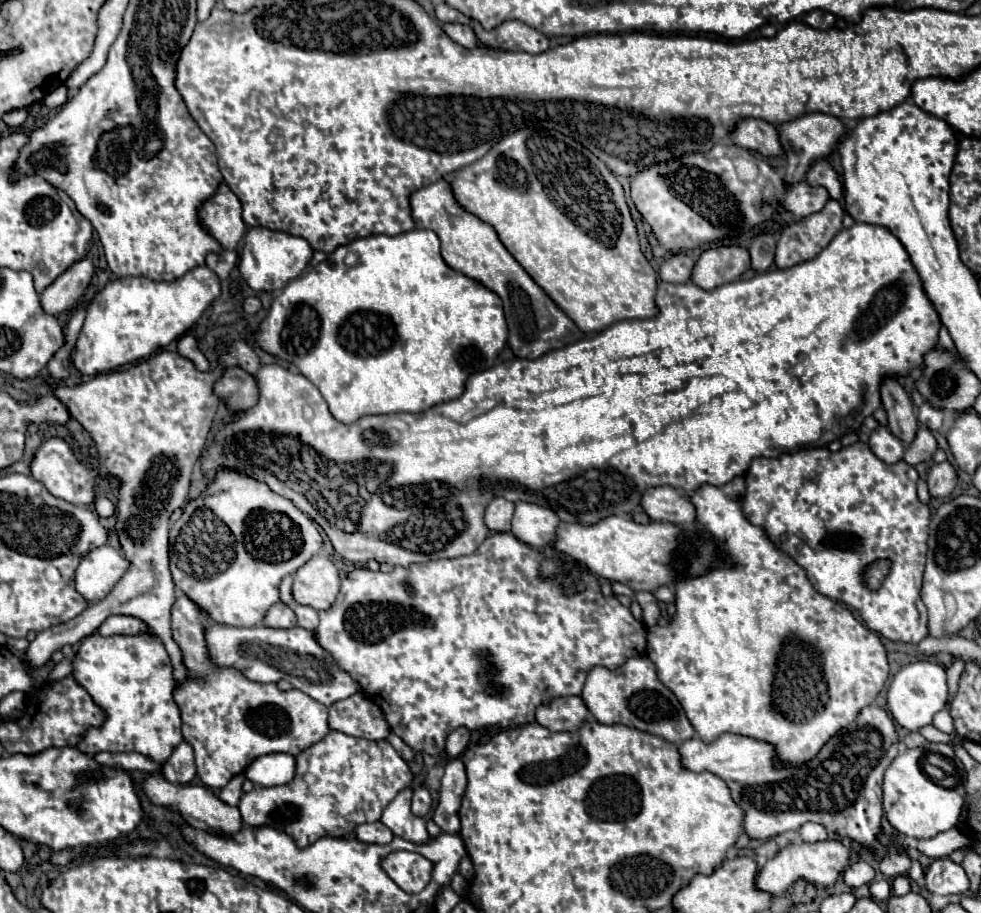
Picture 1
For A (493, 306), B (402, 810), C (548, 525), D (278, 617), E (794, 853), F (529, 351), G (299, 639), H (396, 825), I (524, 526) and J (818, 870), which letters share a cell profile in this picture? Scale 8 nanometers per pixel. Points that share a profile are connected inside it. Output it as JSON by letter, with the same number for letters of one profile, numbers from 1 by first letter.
{"A":1,"B":2,"C":3,"D":4,"E":5,"F":6,"G":7,"H":2,"I":3,"J":5}

